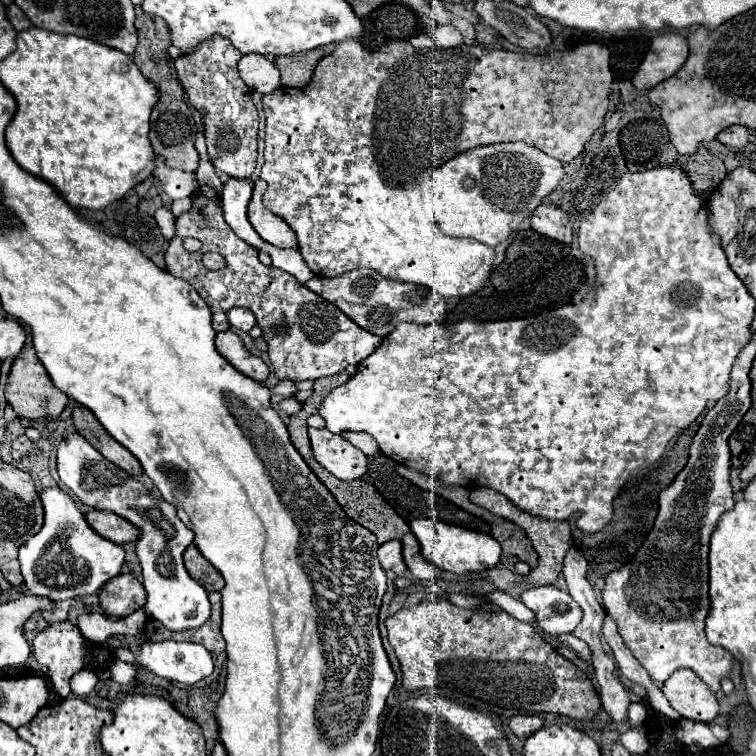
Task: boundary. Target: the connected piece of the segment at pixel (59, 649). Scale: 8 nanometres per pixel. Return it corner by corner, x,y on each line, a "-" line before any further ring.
62,621
62,623
54,623
50,627
46,627
44,631
40,631
32,643
32,653
36,657
36,661
40,665
46,665
48,667
48,675
50,675
50,681
56,689
56,693
66,699
68,697
68,681
74,673
78,673
80,669
84,669
84,663
88,657
94,659
94,669
102,669
102,667
108,667
110,661
112,661
112,655
102,649
100,645
94,645
92,649
86,649
84,645
84,637
80,633
80,629
76,625
72,625
70,621

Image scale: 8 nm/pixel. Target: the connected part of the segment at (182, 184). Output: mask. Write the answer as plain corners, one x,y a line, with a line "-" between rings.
154,155
154,171
152,177
160,181
162,191
170,197
170,199
182,199
182,197
190,197
198,187
194,187
194,175
178,171
178,169
168,169
164,159
160,159
158,155

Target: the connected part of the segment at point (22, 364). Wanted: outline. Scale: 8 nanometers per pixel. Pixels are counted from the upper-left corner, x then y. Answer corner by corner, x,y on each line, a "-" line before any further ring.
24,347
20,351
20,355
14,359
14,365
10,369
8,383
6,383
6,401
14,407
14,411
20,417
26,417
30,421
50,421
50,419
56,419
64,411
64,407
68,405
68,397
60,389
54,387
54,383
48,377
44,365
36,357
34,347

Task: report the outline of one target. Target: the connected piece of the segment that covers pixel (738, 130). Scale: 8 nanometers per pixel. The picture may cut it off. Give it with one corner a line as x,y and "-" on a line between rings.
732,125
724,129
716,139
728,149
742,149
748,143
748,129
742,125

